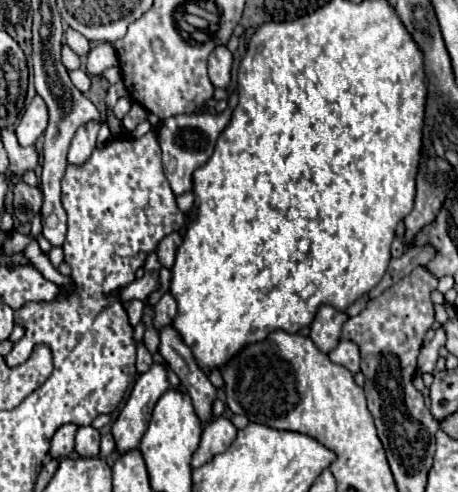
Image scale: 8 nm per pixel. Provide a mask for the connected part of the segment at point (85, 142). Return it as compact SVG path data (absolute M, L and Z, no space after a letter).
M86 122L86 126L80 126L76 136L72 138L70 152L68 152L68 162L70 164L84 164L92 150L96 148L96 136L100 130L100 122Z

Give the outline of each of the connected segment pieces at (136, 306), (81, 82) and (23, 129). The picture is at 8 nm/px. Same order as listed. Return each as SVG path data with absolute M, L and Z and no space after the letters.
M132 300L132 302L126 304L126 312L128 312L128 322L130 322L130 326L136 326L136 324L140 322L140 318L142 318L142 308L144 308L144 304L142 304L140 300Z
M72 70L72 72L70 72L70 78L72 78L72 84L74 84L82 94L86 94L86 92L92 88L90 76L88 76L86 72L82 72L82 70Z
M36 96L32 100L32 104L26 108L24 116L20 118L20 124L16 128L16 136L18 136L18 142L22 146L28 146L28 144L34 144L36 138L40 134L44 134L48 126L48 110L46 110L46 104L40 96Z

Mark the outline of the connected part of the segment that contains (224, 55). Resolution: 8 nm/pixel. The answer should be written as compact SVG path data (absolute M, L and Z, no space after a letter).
M216 46L208 58L208 76L214 86L228 88L232 70L232 54L226 46Z

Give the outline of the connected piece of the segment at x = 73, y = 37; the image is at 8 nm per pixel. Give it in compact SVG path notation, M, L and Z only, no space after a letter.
M68 28L66 30L66 44L78 54L78 56L86 56L90 52L90 42L76 30Z

